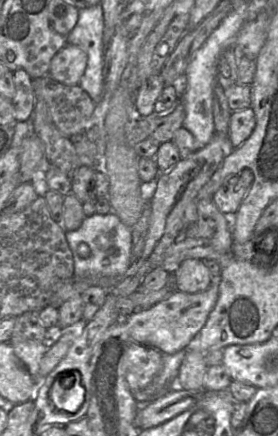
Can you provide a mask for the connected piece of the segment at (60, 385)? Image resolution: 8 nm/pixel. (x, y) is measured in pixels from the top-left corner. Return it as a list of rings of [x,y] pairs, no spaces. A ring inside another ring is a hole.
[[[66,371],[54,382],[51,398],[57,410],[74,414],[83,404],[85,392],[81,374],[78,371]]]

